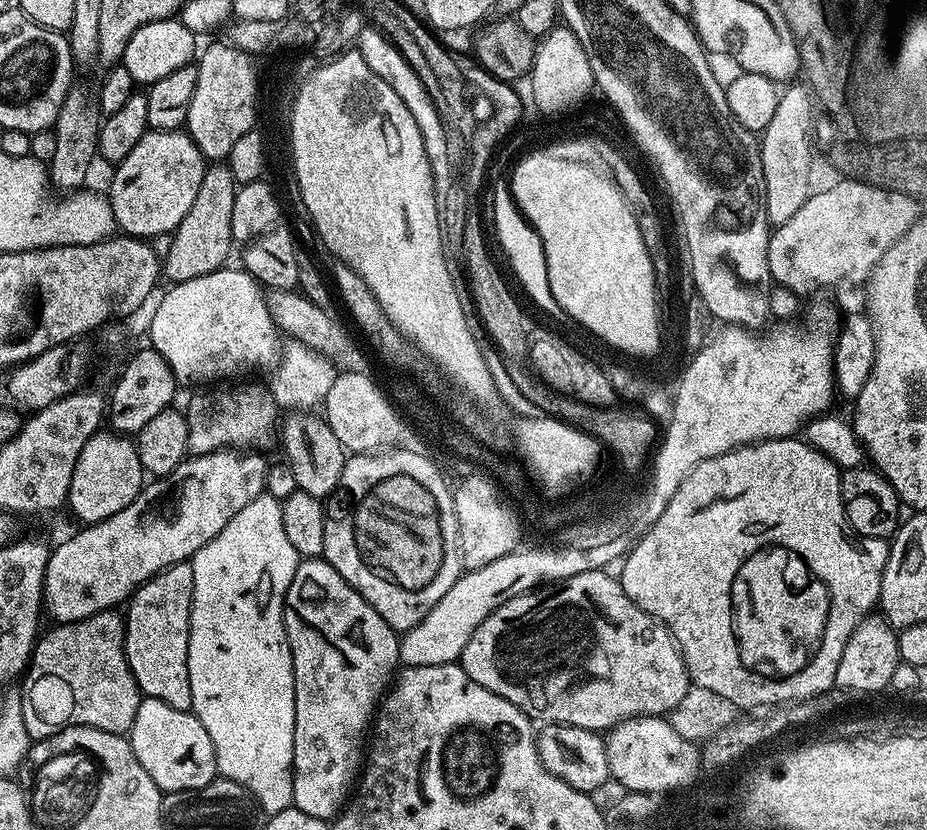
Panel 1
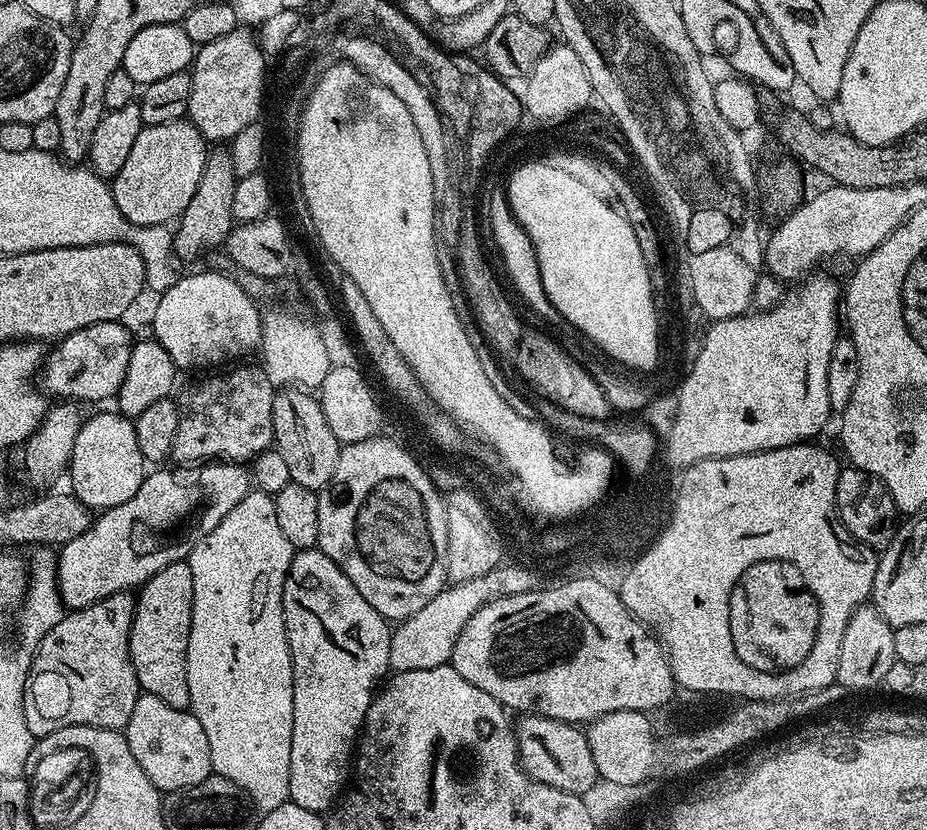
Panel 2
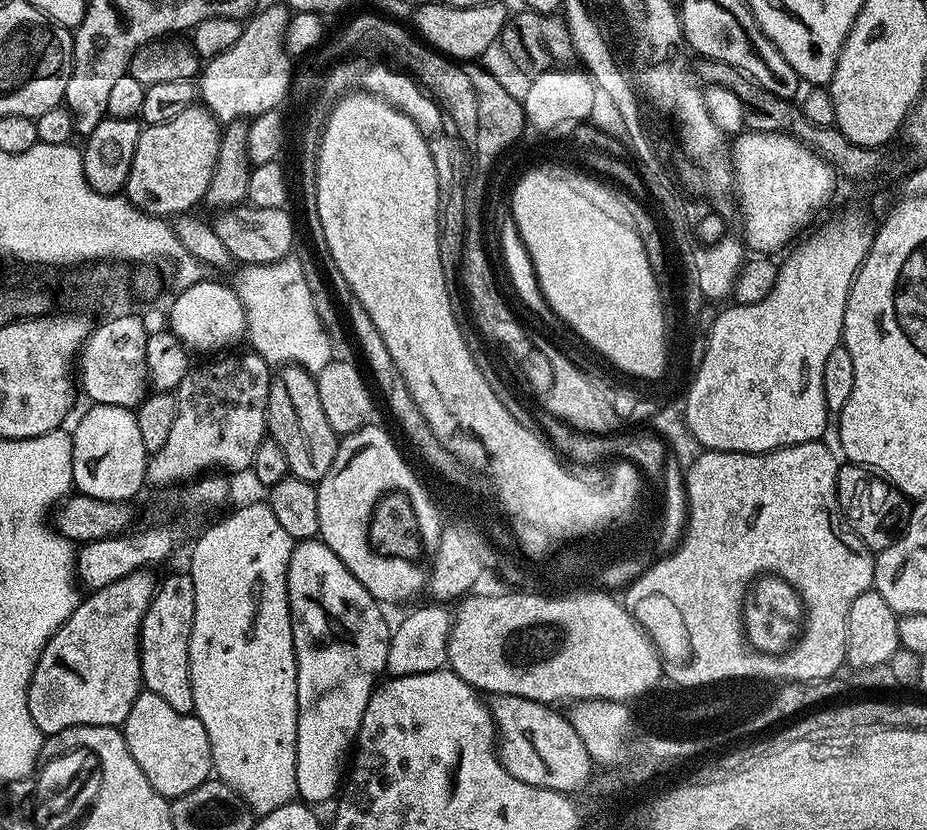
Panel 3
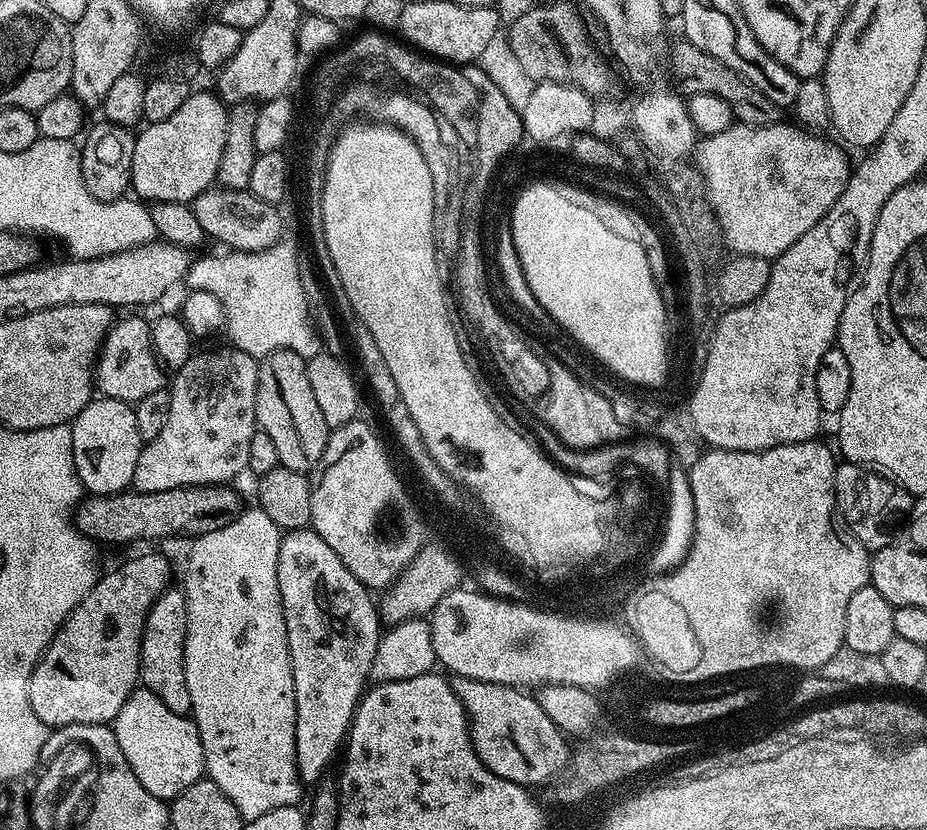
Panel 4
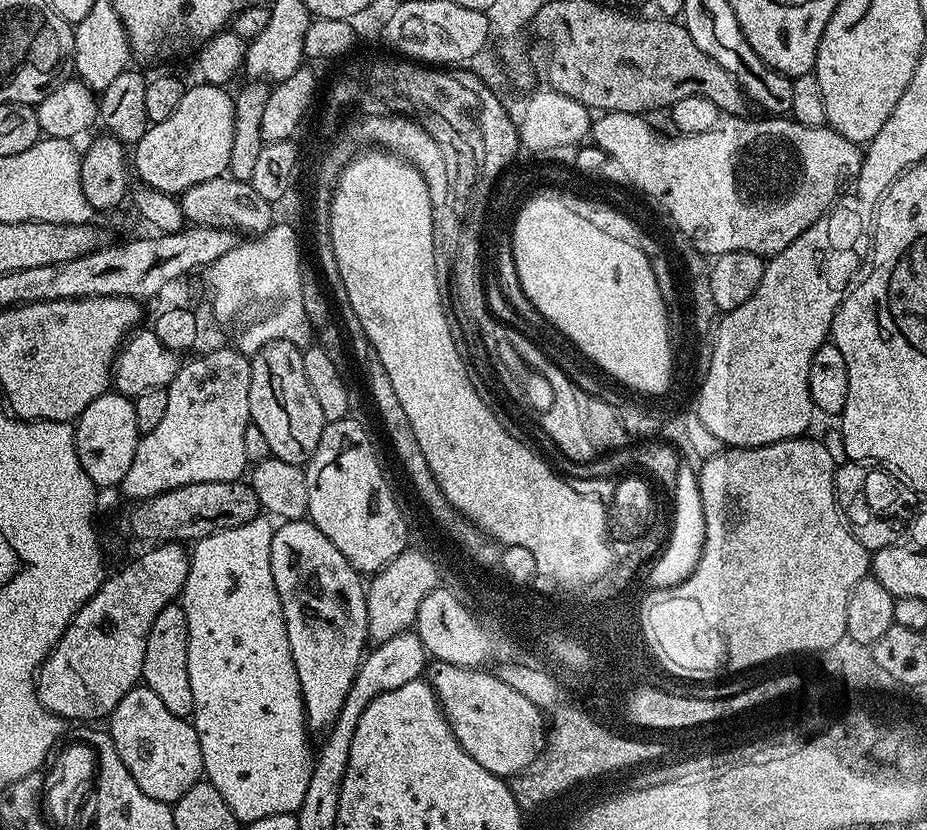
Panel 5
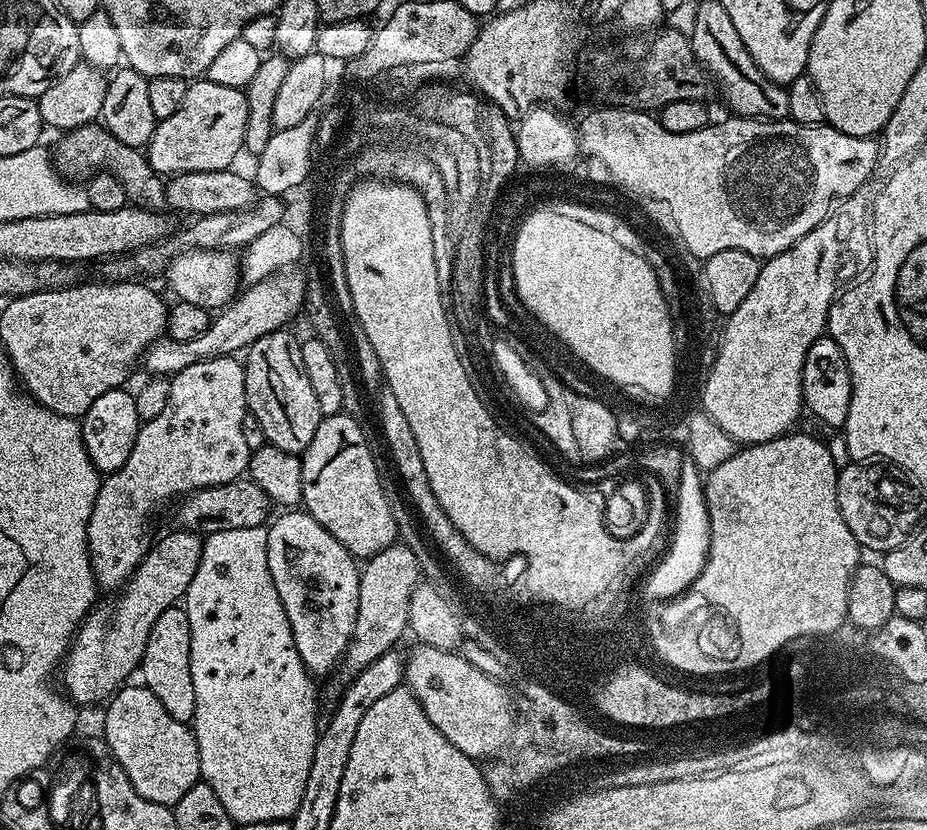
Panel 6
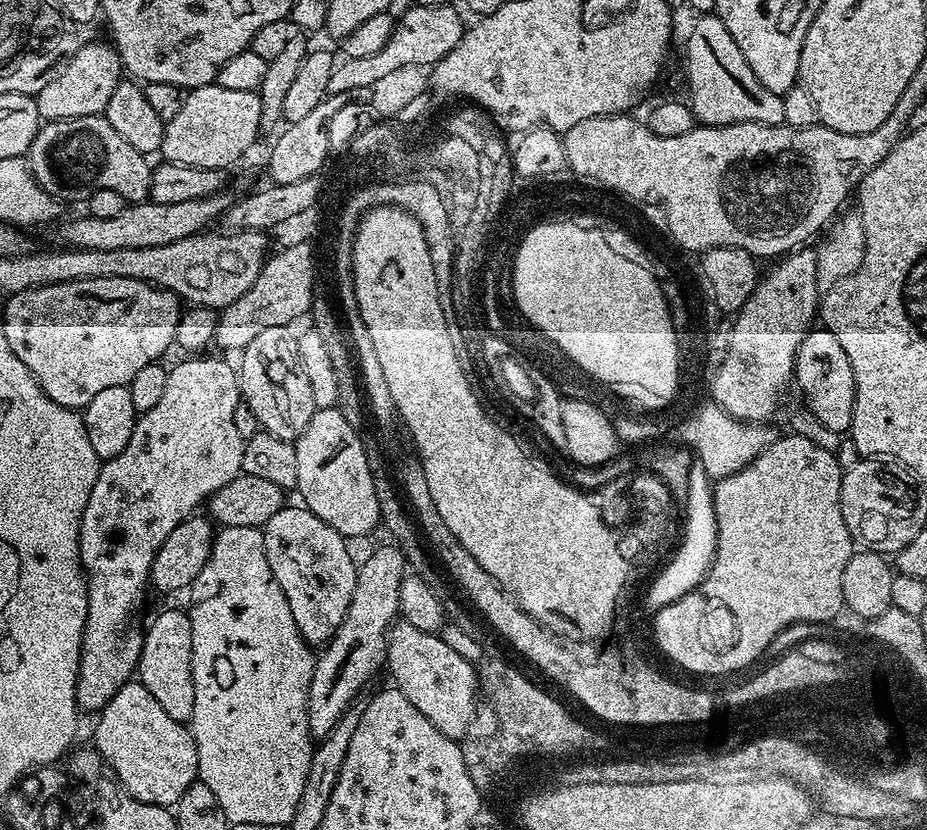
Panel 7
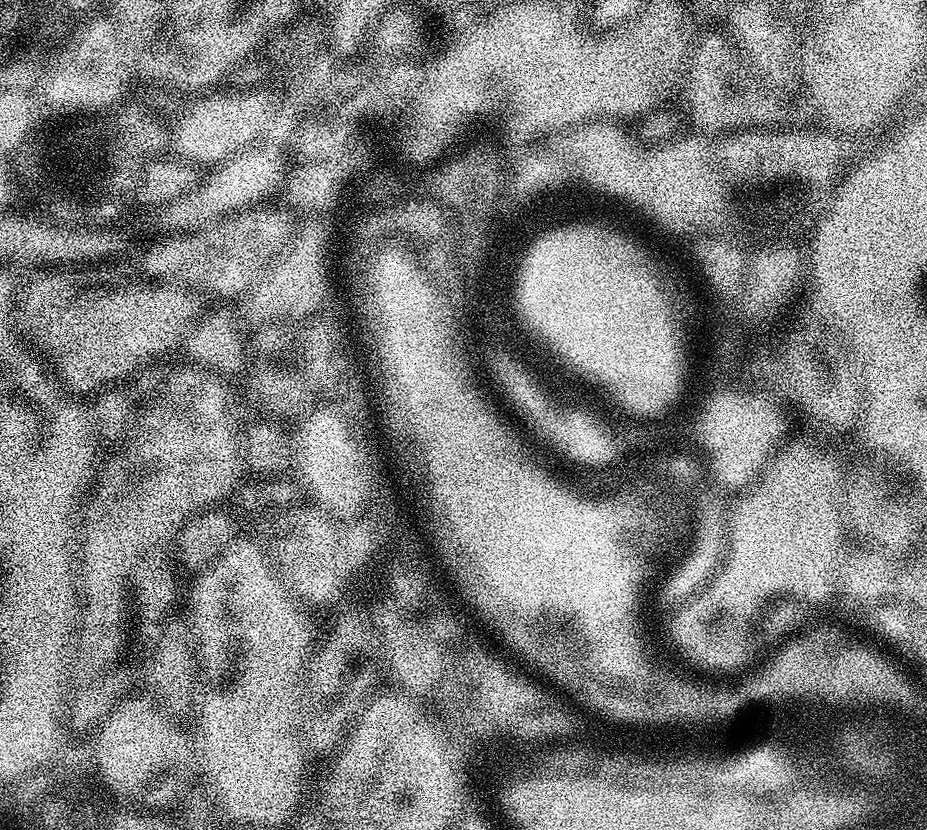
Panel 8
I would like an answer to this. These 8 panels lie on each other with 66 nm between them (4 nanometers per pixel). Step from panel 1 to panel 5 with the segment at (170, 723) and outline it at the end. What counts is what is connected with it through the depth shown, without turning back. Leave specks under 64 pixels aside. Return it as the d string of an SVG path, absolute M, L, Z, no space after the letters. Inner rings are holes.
M143 686L131 688L126 698L122 698L118 706L114 706L106 728L112 733L118 754L122 754L122 762L126 762L126 770L134 774L134 782L138 782L140 789L158 802L175 805L176 800L182 798L182 794L186 794L186 790L190 790L190 786L197 784L204 776L202 746L198 742L195 723L178 714L170 714L170 710L166 710L166 705L159 700L158 694L154 694L154 690Z

